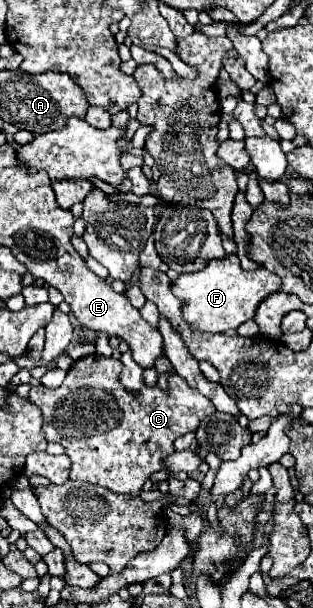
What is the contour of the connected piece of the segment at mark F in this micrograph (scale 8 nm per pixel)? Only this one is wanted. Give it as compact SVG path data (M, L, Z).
M227 255L217 261L211 261L205 269L197 273L179 275L179 279L173 281L173 293L185 301L185 321L193 329L207 333L225 333L227 329L237 329L241 323L253 319L259 303L267 295L279 291L279 287L281 279L277 279L277 275L269 273L263 267L255 271L243 271L237 255Z

